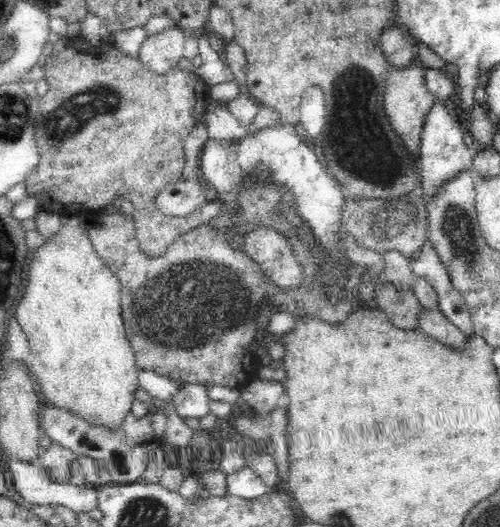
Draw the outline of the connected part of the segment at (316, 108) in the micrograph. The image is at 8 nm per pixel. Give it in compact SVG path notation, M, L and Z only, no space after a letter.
M318 85L310 86L302 93L299 106L301 120L299 123L304 125L305 132L308 132L310 138L316 138L324 130L326 99L326 94Z

